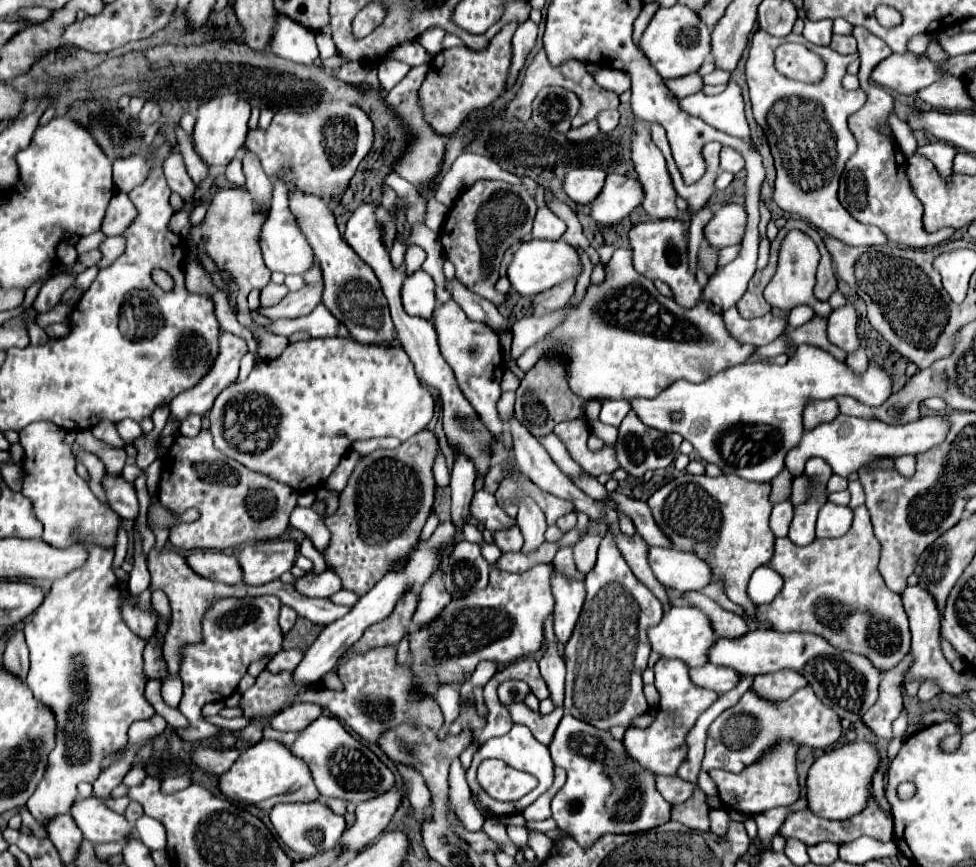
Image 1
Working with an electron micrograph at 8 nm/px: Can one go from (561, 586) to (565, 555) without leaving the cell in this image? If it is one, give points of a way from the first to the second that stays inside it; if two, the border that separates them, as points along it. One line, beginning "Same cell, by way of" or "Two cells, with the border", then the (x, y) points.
Two cells, with the border (553, 568), (564, 573), (567, 577), (583, 581)

